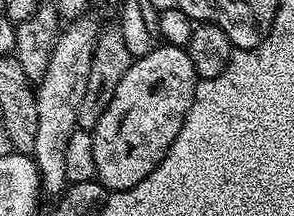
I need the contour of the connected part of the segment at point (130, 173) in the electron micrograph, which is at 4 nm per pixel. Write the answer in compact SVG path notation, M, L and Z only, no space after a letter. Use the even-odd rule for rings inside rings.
M161 44L154 48L154 52L133 61L126 76L118 80L118 88L114 88L110 104L106 104L102 116L98 116L98 124L90 132L94 140L96 178L103 184L105 191L129 190L138 184L138 180L146 180L146 176L154 172L154 168L166 156L170 144L174 144L186 120L186 112L194 100L197 81L194 64L190 64L190 56L183 46Z

